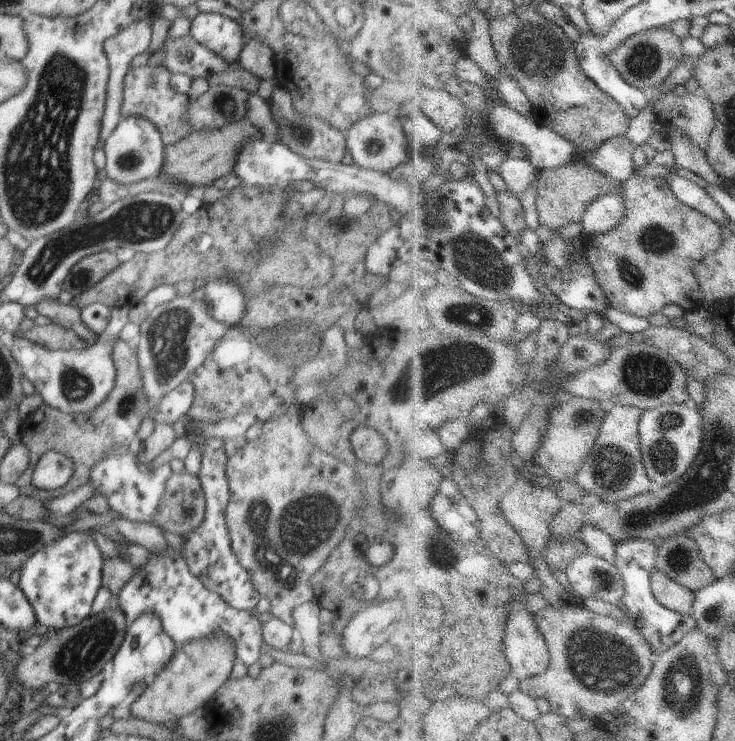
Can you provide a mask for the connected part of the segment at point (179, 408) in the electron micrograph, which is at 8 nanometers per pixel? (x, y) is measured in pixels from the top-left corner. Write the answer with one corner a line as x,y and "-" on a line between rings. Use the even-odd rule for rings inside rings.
188,379
180,383
160,400
156,406
155,421
174,424
188,415
195,398
194,384

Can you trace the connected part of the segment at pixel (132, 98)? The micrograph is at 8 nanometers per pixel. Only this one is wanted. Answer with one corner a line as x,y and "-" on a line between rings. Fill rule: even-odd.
162,64
145,65
127,70
124,77
124,100
120,110
121,118
137,116
153,122
160,131
165,146
174,144
192,133
189,120
186,118
189,107
187,95
176,92
170,86
171,73

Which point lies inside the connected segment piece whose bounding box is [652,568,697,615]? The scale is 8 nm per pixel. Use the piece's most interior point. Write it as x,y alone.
674,594

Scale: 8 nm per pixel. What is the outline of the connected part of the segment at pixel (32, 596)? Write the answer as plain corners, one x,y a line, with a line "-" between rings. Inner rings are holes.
73,531
39,548
20,569
20,590
31,604
36,620
50,630
71,627
91,615
94,598
102,584
102,558
92,536

